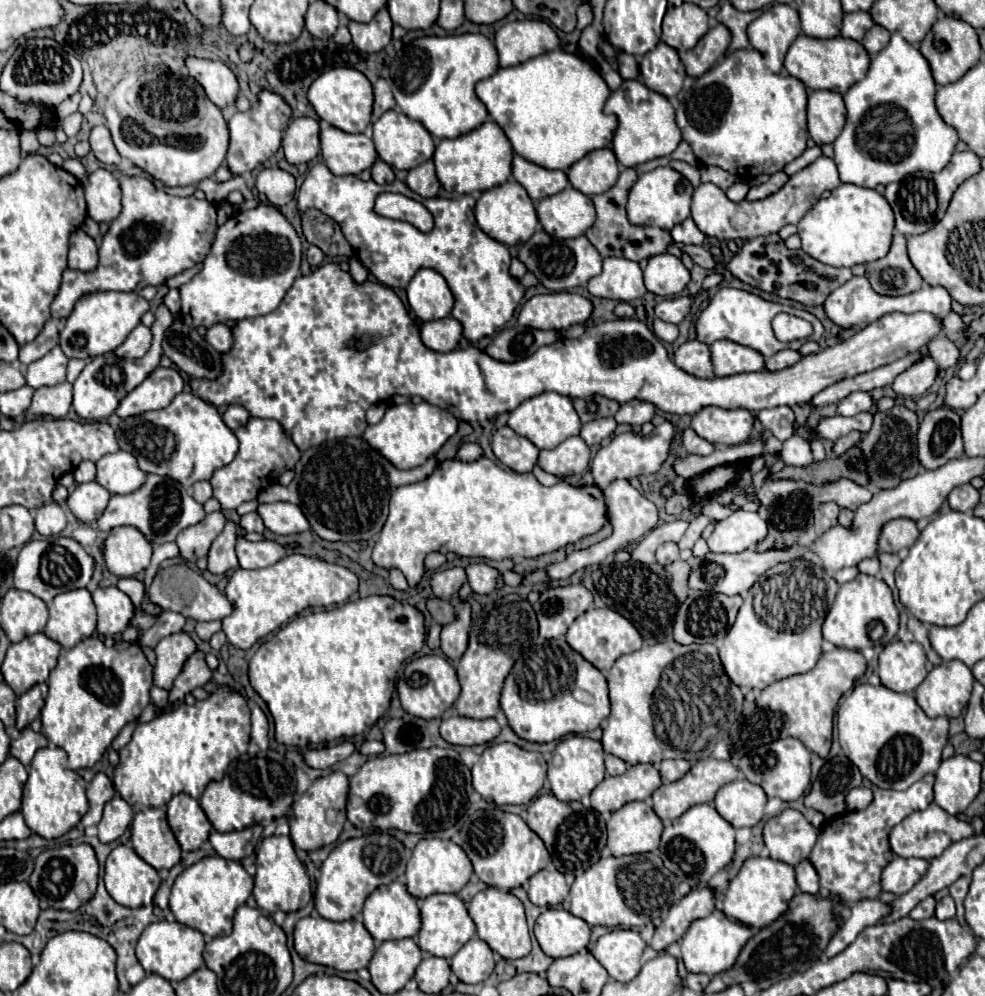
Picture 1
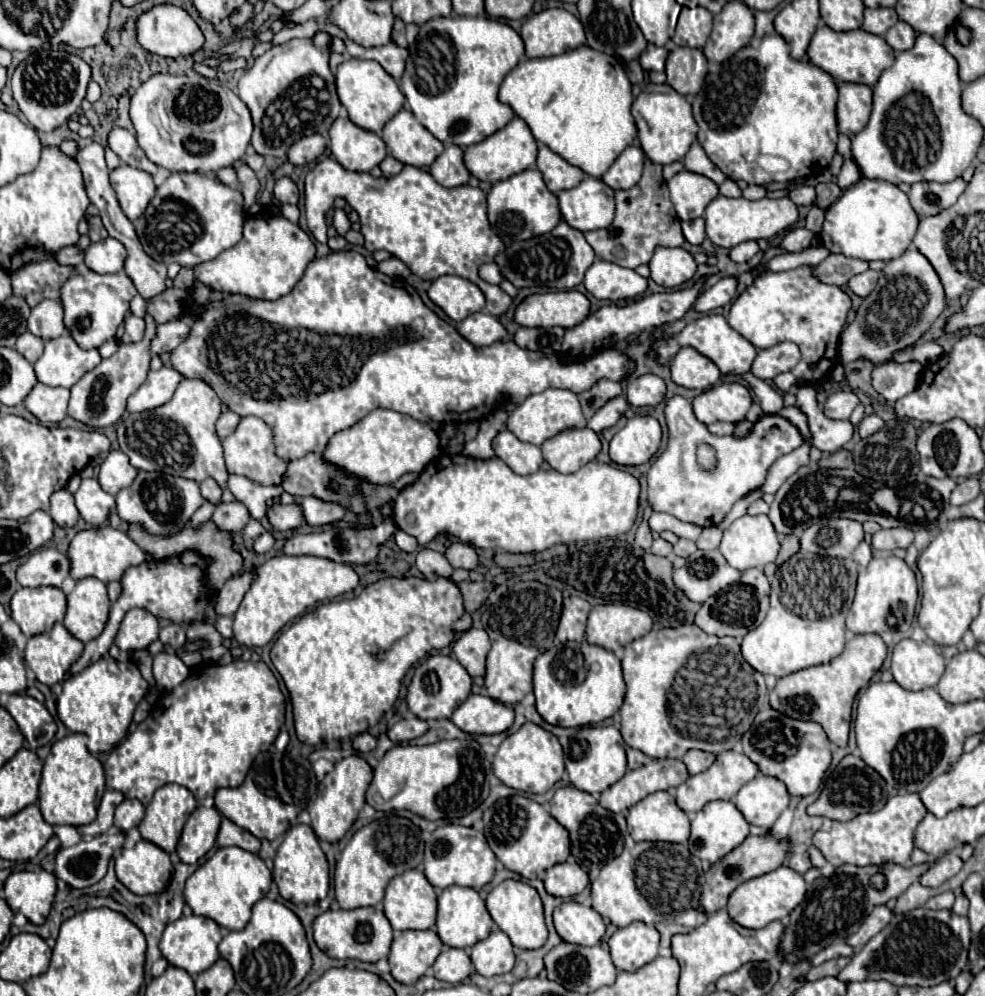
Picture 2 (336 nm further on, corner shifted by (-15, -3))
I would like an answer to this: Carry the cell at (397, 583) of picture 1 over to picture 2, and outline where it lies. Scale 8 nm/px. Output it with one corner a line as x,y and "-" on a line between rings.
397,531
397,533
395,533
395,541
397,541
397,545
399,545
403,551
407,551
407,553
413,553
413,551
419,549
417,539
415,539
413,535
405,533
405,531

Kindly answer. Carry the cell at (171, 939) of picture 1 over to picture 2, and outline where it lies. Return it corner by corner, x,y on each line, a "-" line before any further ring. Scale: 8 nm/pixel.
191,915
191,917
181,917
165,927
159,949
171,965
185,969
189,975
197,975
199,971
205,971
207,967
211,967
211,963
219,959
217,951
219,941
221,941
221,927
213,919

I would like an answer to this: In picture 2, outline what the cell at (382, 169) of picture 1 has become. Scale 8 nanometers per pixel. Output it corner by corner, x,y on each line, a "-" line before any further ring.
387,155
387,157
381,161
379,167
381,167
381,171
383,171
383,177
393,177
393,175
397,175
397,173
403,169
403,163
397,161
395,157

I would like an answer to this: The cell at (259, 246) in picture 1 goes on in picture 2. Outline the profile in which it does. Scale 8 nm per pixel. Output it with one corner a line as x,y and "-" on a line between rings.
269,213
247,217
243,239
219,257
195,267
195,279
223,293
241,293
253,299
279,299
295,287
307,263
315,259
315,245
309,235
285,217

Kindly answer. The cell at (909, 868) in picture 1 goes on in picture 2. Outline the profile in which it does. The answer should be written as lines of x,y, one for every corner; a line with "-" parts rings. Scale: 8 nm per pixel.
945,853
943,857
937,859
937,863
919,879
925,887
939,887
943,881
951,879
953,875
959,873
959,869
963,867
963,861
959,855
955,853

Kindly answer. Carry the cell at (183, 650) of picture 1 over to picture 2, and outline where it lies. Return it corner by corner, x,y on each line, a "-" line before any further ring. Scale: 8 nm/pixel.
169,653
155,655
155,659
153,659
153,679
155,679
157,691
161,691
161,693
171,691
183,679
187,679
187,675
189,675
189,667
177,655
169,655

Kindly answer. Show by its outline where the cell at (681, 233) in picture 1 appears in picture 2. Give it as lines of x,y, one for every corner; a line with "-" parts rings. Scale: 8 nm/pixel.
693,219
693,221
685,221
681,223
683,227
683,235
691,245
701,245
701,241
705,239
705,219

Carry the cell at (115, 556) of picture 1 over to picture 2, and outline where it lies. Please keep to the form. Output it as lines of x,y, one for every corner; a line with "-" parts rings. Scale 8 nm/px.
101,525
97,529
85,529
85,531
75,533
75,537
69,543
67,557
69,557
69,563
71,563
69,575
75,581
79,581
83,577
97,577
103,583
119,581
127,567
139,565
139,563
143,563
147,559
145,551
135,541
131,541
127,533
117,531
117,529
109,527
109,525

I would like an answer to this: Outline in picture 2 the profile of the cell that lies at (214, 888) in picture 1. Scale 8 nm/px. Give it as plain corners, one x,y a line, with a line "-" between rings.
241,847
217,849
185,883
185,901
195,915
203,915
229,931
243,929
251,919
251,907
269,891
271,871
263,859

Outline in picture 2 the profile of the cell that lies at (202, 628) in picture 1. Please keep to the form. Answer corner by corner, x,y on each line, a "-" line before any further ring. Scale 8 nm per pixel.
225,615
225,617
219,617
217,623
215,623
215,627
217,627
217,631
219,631
225,639
231,637
231,635
233,635
233,629
231,629
231,627
233,627
233,617
227,617
227,615

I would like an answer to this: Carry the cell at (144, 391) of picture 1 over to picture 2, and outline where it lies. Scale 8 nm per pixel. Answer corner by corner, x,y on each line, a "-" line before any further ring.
161,367
159,371
149,371
143,385
127,399
127,411
141,413
167,403
167,399
171,399
181,379
183,375
179,375
173,367

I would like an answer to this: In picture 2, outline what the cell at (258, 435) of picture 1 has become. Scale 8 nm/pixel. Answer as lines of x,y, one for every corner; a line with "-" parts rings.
241,417
235,433
221,441
225,453
225,465
229,473
245,475
263,485
279,485
283,479
283,471
287,469
287,461
275,455
275,445
271,443
271,429
259,417

